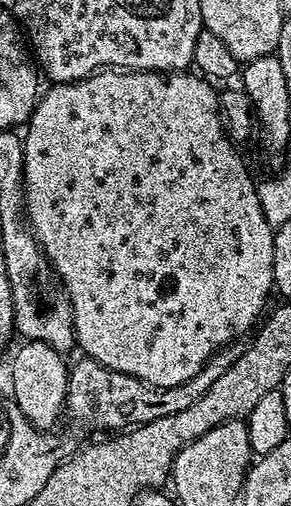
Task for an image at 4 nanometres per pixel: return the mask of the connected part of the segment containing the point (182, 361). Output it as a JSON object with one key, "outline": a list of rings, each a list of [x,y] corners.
{"outline":[[[141,69],[141,70],[138,70],[138,71],[96,71],[96,72],[94,72],[94,73],[92,73],[92,74],[91,74],[91,76],[90,76],[90,77],[85,77],[85,78],[83,78],[83,80],[82,80],[82,81],[64,81],[64,82],[62,82],[62,83],[55,83],[55,84],[52,84],[52,85],[51,85],[51,86],[50,86],[50,88],[51,88],[51,90],[49,90],[49,91],[48,91],[48,93],[47,93],[47,90],[46,90],[46,92],[44,92],[44,93],[43,93],[43,94],[42,94],[42,96],[40,96],[40,98],[39,98],[39,100],[38,100],[38,101],[36,101],[36,103],[35,103],[35,110],[34,110],[34,111],[32,111],[32,113],[31,113],[31,119],[30,119],[30,121],[28,121],[28,122],[26,122],[26,125],[25,125],[25,129],[27,129],[27,133],[26,133],[26,132],[24,132],[24,133],[23,133],[23,134],[22,134],[22,139],[23,139],[23,205],[24,205],[24,206],[25,206],[25,220],[26,220],[26,222],[27,222],[27,224],[28,224],[28,226],[30,226],[30,228],[31,228],[31,229],[32,229],[32,230],[33,230],[33,232],[34,232],[34,235],[35,235],[35,240],[36,240],[36,241],[38,241],[38,242],[39,242],[39,246],[41,246],[41,247],[42,247],[42,249],[43,249],[43,255],[44,255],[44,257],[46,257],[46,258],[47,258],[47,260],[48,260],[48,261],[50,261],[50,262],[51,262],[51,266],[53,266],[53,268],[54,268],[54,269],[55,269],[55,273],[56,273],[56,275],[58,275],[58,277],[59,277],[59,279],[60,279],[60,282],[61,282],[61,285],[62,285],[62,288],[64,288],[64,289],[66,289],[66,291],[67,291],[67,298],[69,298],[69,300],[70,300],[70,301],[71,301],[71,310],[72,310],[72,311],[73,311],[73,323],[74,323],[74,324],[75,324],[75,339],[76,339],[76,342],[77,342],[77,345],[78,345],[78,348],[79,348],[79,349],[80,349],[80,350],[81,350],[81,349],[82,349],[82,348],[83,348],[83,349],[84,349],[84,350],[82,350],[82,352],[83,352],[83,353],[84,353],[84,354],[86,354],[86,356],[88,356],[88,357],[91,357],[91,358],[92,358],[92,359],[94,359],[94,360],[96,360],[96,361],[97,361],[97,363],[98,363],[98,364],[99,364],[99,365],[102,365],[102,366],[103,366],[103,368],[104,368],[104,369],[112,369],[112,370],[113,370],[113,371],[117,371],[117,372],[118,372],[118,373],[124,373],[124,374],[125,374],[125,375],[129,375],[129,376],[130,376],[130,377],[135,377],[135,378],[137,378],[137,380],[139,380],[139,381],[145,381],[145,382],[147,382],[147,384],[149,384],[149,385],[156,385],[156,386],[157,386],[157,387],[177,387],[177,383],[185,383],[185,379],[193,379],[193,375],[197,375],[197,371],[201,371],[201,370],[202,370],[202,369],[203,369],[203,364],[204,364],[204,363],[205,363],[205,362],[207,362],[207,361],[208,361],[208,359],[210,359],[210,358],[211,358],[211,356],[213,356],[213,354],[214,354],[214,353],[217,353],[217,352],[219,352],[219,350],[220,350],[220,349],[222,349],[222,348],[224,348],[224,347],[227,347],[227,346],[230,346],[230,345],[231,345],[231,344],[232,344],[232,343],[235,343],[235,340],[237,340],[237,339],[238,339],[238,337],[239,337],[239,336],[241,336],[241,335],[242,335],[242,333],[247,333],[247,332],[248,332],[248,333],[247,333],[247,334],[250,334],[250,333],[251,333],[251,332],[252,332],[252,330],[254,330],[254,329],[255,329],[255,328],[256,328],[256,325],[257,325],[257,322],[258,322],[258,321],[259,321],[259,320],[260,320],[260,318],[262,318],[262,317],[263,317],[263,316],[264,316],[264,313],[263,313],[263,304],[265,304],[265,303],[266,303],[266,301],[267,301],[267,296],[269,296],[269,295],[270,295],[270,296],[272,296],[272,293],[273,293],[273,239],[274,239],[274,238],[275,238],[275,235],[274,235],[274,232],[273,232],[273,227],[272,227],[272,226],[271,226],[271,224],[270,224],[270,223],[269,223],[269,222],[267,222],[267,221],[266,221],[266,217],[265,217],[265,215],[264,215],[264,214],[263,214],[263,213],[262,213],[262,205],[261,205],[261,203],[260,203],[260,202],[259,202],[259,199],[258,199],[258,191],[257,191],[257,189],[256,189],[256,186],[257,186],[257,185],[256,185],[256,182],[255,182],[255,181],[253,181],[253,182],[251,182],[251,173],[250,173],[250,171],[249,171],[249,170],[247,170],[247,165],[246,165],[246,163],[245,163],[245,162],[243,162],[243,161],[242,161],[242,159],[241,159],[241,158],[239,158],[239,153],[238,153],[238,151],[237,151],[237,150],[235,150],[235,145],[236,145],[236,142],[235,142],[235,141],[234,141],[234,140],[232,140],[232,138],[231,138],[231,137],[230,137],[230,136],[229,136],[229,133],[228,133],[228,130],[227,130],[227,129],[226,129],[226,128],[225,128],[225,118],[224,118],[224,116],[223,116],[223,114],[222,114],[222,112],[221,112],[221,97],[220,97],[220,94],[219,94],[219,93],[218,93],[218,92],[217,92],[217,93],[216,93],[216,94],[215,94],[215,89],[216,89],[216,86],[215,86],[215,85],[214,85],[214,84],[212,84],[212,82],[211,82],[211,81],[210,81],[210,80],[208,80],[208,78],[206,78],[206,77],[204,77],[204,76],[202,76],[202,75],[200,75],[200,74],[199,74],[199,73],[198,73],[198,72],[195,72],[195,71],[172,71],[172,72],[169,72],[169,73],[157,73],[157,72],[155,72],[155,70],[154,70],[154,69]]]}

